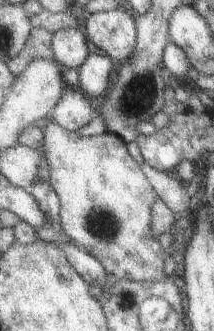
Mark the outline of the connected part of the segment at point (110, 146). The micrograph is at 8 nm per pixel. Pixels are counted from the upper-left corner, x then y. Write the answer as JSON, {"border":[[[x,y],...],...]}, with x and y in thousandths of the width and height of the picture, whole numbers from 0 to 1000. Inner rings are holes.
{"border":[[[243,347],[210,353],[210,426],[192,444],[234,517],[234,562],[280,607],[290,698],[336,722],[341,740],[407,755],[491,810],[523,849],[598,843],[706,855],[766,840],[762,792],[790,758],[766,752],[701,695],[710,625],[734,580],[673,532],[659,502],[593,453],[593,432],[551,408],[491,399],[467,408],[379,411],[271,381]]]}

